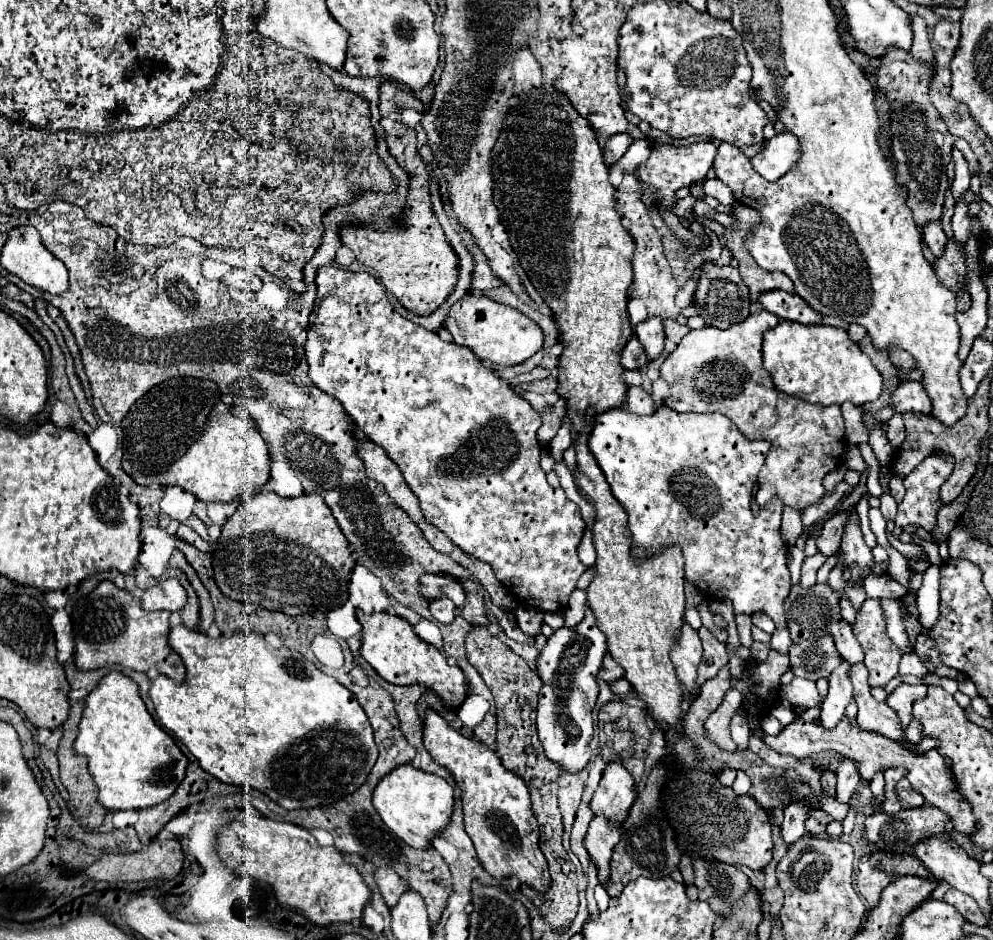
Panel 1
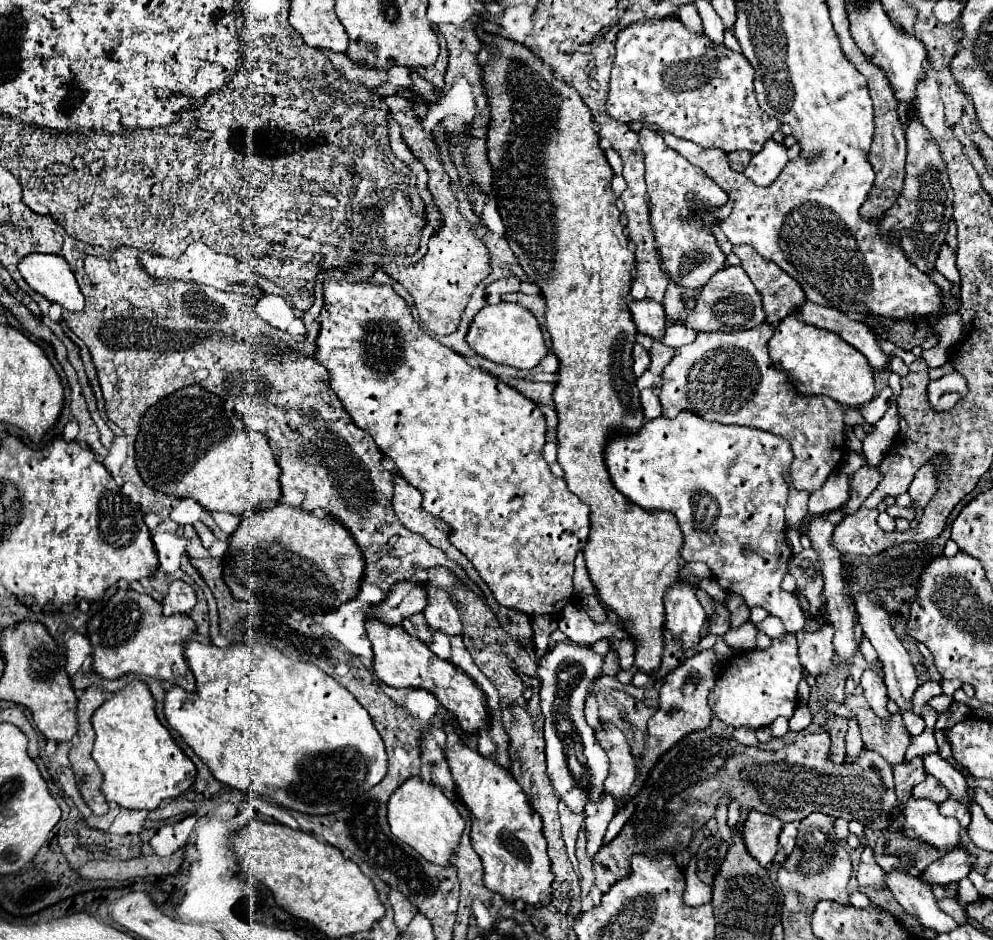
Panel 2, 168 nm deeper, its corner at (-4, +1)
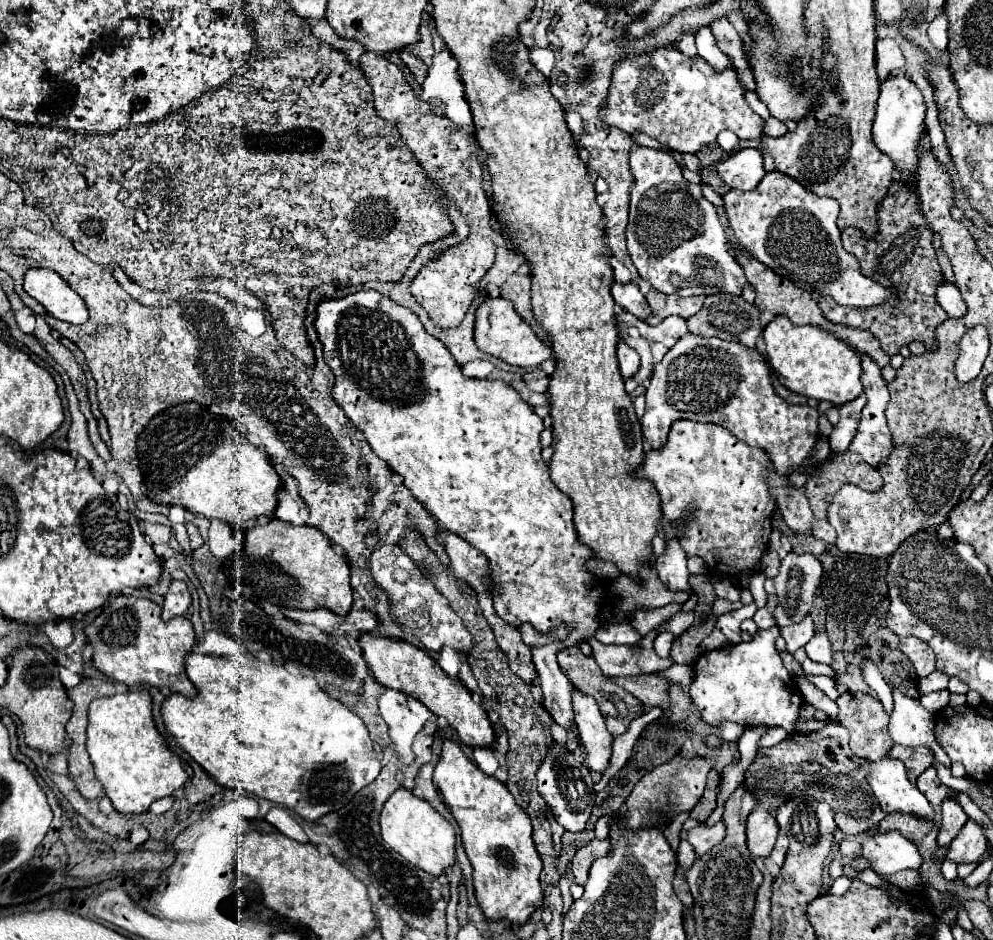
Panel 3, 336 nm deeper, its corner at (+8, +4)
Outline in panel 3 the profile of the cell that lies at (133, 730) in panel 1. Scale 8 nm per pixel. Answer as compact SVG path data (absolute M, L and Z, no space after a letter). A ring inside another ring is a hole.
M127 690L109 698L93 700L89 706L89 726L87 726L87 752L91 764L95 768L97 780L105 788L105 796L113 802L115 810L121 814L141 814L145 812L151 802L171 796L179 790L187 778L193 774L191 766L187 766L177 754L173 754L163 736L157 732L153 714L151 714L151 696L147 690Z

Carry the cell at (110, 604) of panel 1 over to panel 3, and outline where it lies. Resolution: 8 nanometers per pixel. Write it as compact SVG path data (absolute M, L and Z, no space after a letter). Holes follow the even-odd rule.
M115 596L101 614L87 624L85 634L93 646L93 666L115 682L125 686L151 684L157 688L167 688L179 692L187 698L197 696L197 688L185 674L183 658L191 652L195 644L195 632L187 618L161 620L161 608L147 598Z

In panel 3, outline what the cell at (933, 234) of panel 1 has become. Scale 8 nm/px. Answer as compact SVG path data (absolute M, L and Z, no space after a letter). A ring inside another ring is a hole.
M945 278L937 286L937 302L941 304L941 308L949 316L963 316L965 314L965 302L959 294L959 288Z

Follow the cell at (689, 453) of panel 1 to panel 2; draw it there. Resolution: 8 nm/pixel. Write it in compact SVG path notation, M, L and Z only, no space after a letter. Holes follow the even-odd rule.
M683 411L675 419L653 419L645 423L639 433L613 435L605 449L605 461L615 487L629 501L647 511L669 511L677 517L685 535L681 557L687 563L701 561L709 565L723 591L741 595L749 607L761 605L771 615L779 617L789 633L797 633L805 627L807 619L799 609L799 599L795 593L781 589L781 581L787 575L787 563L791 557L791 547L785 541L787 523L783 513L789 493L789 485L783 475L789 473L793 461L793 451L787 439L753 427L733 427L703 421L699 415Z

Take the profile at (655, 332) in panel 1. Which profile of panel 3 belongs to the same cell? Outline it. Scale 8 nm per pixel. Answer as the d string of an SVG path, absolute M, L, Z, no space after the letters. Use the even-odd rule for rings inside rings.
M615 282L611 288L611 294L621 310L625 310L641 320L645 320L651 314L649 304L647 304L645 296L639 292L639 286L635 282L627 282L627 284Z

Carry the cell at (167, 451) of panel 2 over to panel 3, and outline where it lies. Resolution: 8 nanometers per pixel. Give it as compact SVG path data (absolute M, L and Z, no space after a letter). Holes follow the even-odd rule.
M197 402L175 404L159 412L157 418L151 418L149 426L137 438L137 458L149 498L157 504L179 504L193 514L219 518L233 526L243 526L251 518L265 516L277 506L275 496L281 486L281 478L275 468L265 460L259 448L247 440L247 436L233 420L213 414L209 408Z

